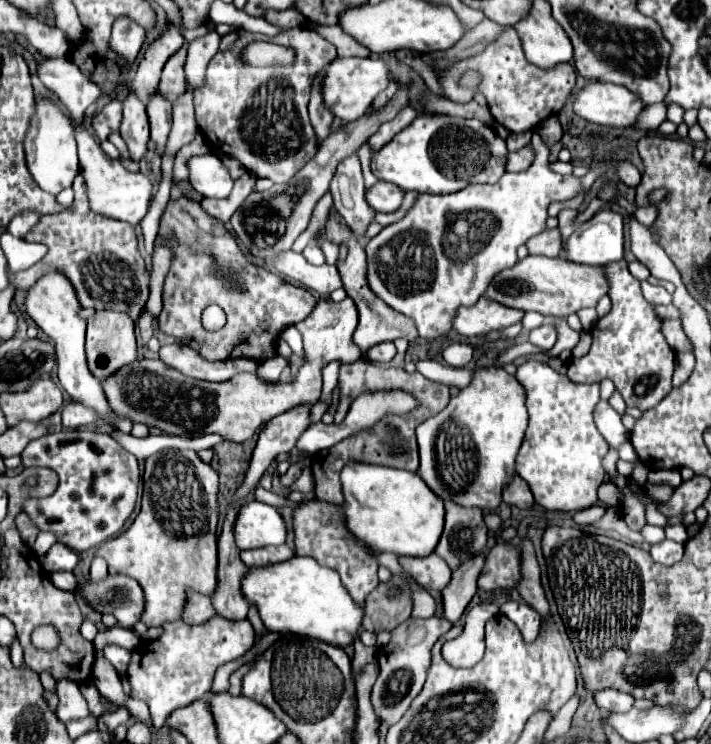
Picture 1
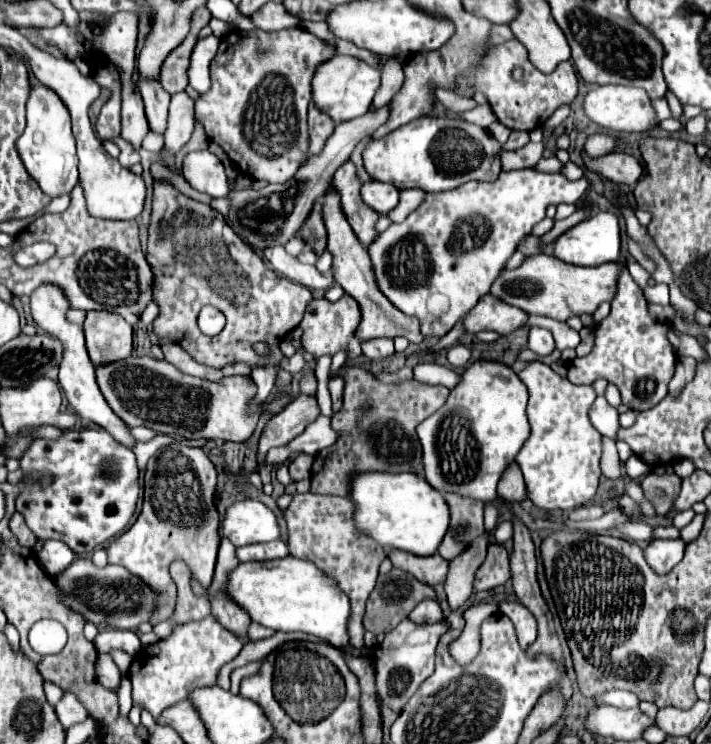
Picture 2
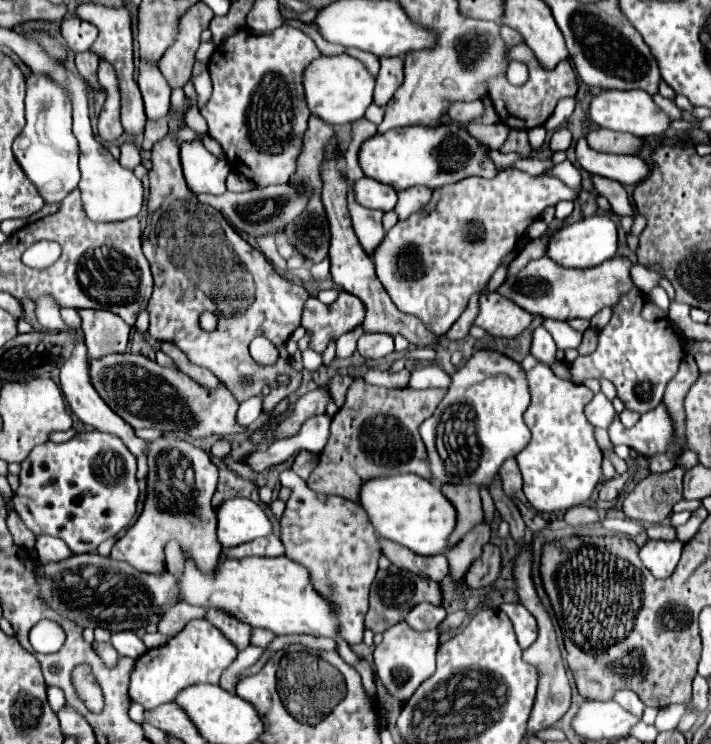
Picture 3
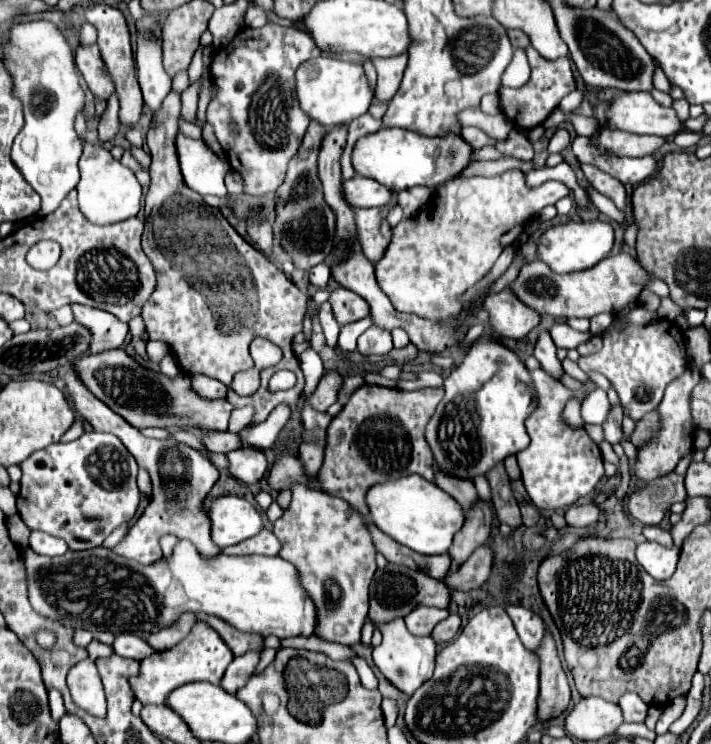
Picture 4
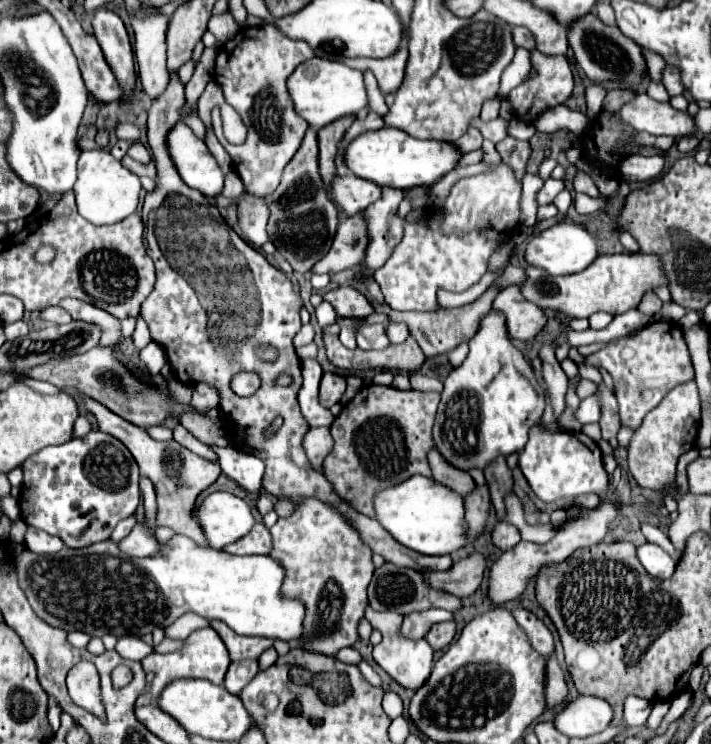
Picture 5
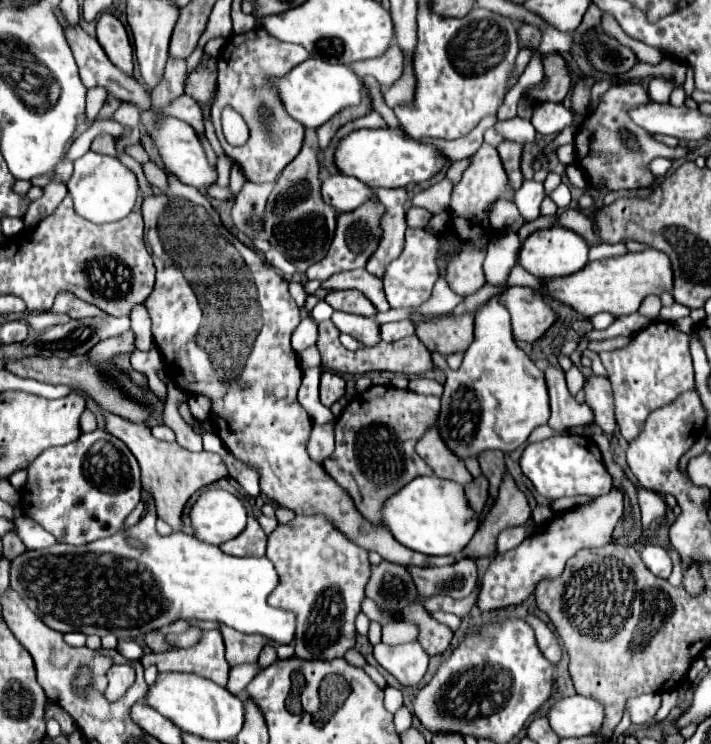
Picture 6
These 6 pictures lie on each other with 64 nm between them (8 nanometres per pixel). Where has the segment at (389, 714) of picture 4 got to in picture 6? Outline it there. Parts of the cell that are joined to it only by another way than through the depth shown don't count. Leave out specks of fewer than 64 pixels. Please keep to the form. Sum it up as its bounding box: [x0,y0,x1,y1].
[384,688,402,714]

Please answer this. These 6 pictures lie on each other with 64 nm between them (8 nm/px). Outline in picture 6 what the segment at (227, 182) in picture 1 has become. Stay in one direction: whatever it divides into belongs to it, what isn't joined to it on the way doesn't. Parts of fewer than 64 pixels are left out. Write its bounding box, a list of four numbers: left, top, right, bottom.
[142,112,218,192]

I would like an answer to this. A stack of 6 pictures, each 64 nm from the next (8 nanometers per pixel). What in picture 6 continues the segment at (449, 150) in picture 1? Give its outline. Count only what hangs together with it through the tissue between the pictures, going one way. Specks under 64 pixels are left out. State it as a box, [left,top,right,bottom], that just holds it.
[336,128,446,188]

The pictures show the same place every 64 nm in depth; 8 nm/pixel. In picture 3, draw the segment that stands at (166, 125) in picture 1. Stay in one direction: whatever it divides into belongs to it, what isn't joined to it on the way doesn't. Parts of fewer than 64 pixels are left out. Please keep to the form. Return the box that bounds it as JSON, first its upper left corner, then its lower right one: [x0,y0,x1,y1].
[138,62,170,122]

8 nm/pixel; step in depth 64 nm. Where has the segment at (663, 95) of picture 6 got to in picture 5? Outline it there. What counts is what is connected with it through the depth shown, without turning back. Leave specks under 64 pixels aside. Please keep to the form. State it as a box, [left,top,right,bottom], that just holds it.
[648,82,670,102]

